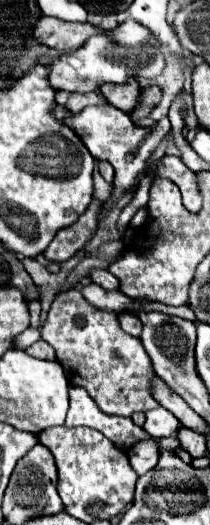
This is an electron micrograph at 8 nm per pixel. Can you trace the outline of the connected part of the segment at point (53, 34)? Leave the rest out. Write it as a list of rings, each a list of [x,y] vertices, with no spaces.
[[[41,16],[39,22],[35,24],[33,36],[41,44],[57,50],[59,54],[65,54],[65,52],[73,52],[81,48],[91,36],[101,34],[101,32],[105,30],[89,22],[63,22],[49,16]]]

